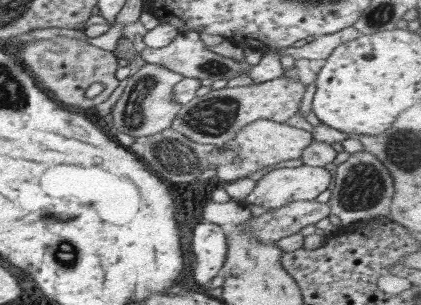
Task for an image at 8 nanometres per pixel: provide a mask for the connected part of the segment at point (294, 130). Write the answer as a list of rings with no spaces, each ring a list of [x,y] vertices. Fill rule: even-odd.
[[[270,119],[255,120],[239,130],[232,142],[233,157],[230,158],[230,163],[218,166],[217,177],[226,184],[245,178],[265,167],[271,167],[283,161],[291,161],[291,159],[299,159],[304,148],[309,147],[312,142],[312,133],[306,130]],[[234,155],[237,156],[237,159],[234,159]]]

